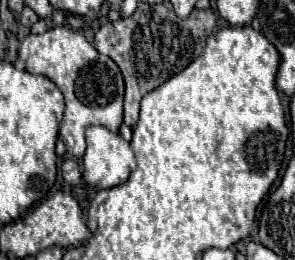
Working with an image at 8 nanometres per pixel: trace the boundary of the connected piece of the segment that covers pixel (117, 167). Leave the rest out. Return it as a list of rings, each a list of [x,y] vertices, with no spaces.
[[[89,126],[87,150],[83,156],[83,178],[97,188],[111,188],[129,178],[137,168],[135,154],[119,132],[103,126]]]

